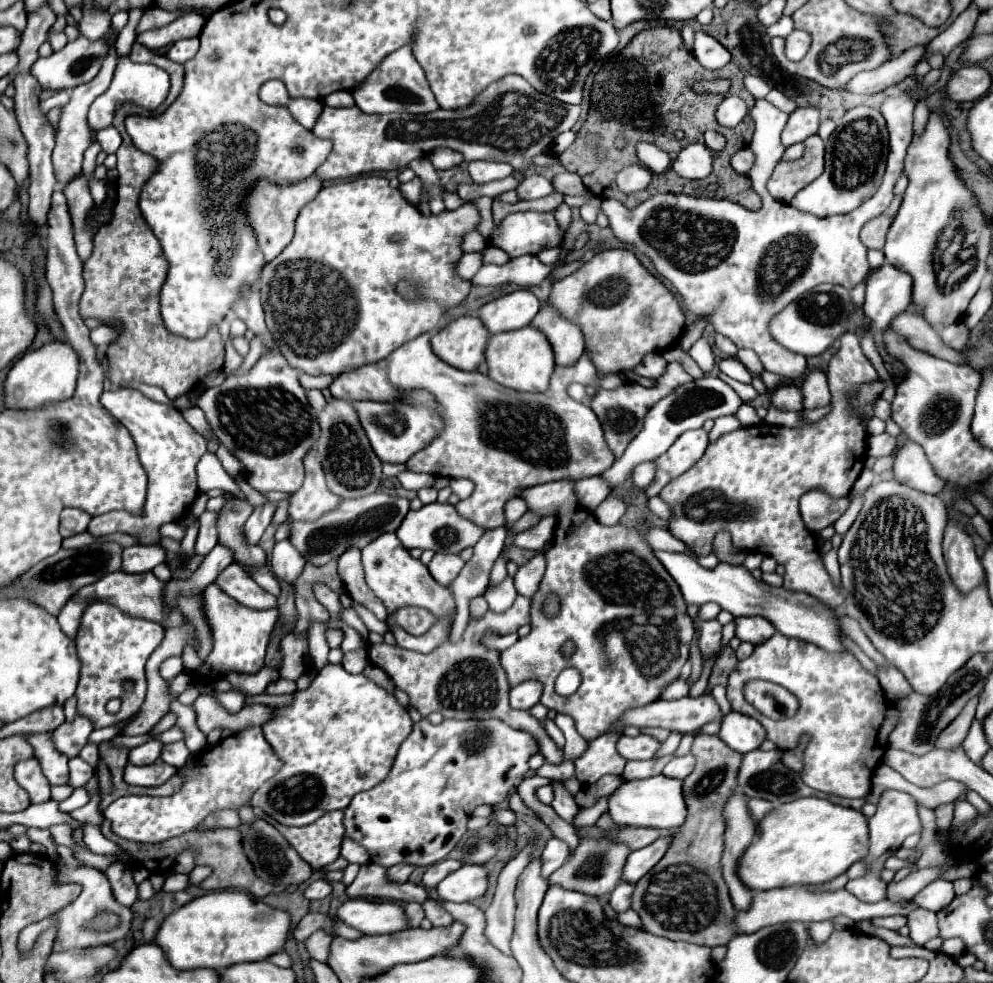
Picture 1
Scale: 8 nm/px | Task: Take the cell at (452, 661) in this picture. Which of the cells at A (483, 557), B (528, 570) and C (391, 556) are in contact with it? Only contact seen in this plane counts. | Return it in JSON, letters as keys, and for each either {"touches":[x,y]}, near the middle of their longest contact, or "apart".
{"A":{"touches":[462,634]},"B":{"touches":[524,595]},"C":{"touches":[419,651]}}

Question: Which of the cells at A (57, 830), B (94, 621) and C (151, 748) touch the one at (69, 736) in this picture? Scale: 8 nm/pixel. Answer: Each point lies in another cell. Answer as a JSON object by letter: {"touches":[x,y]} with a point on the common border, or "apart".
{"A":"apart","B":{"touches":[87,720]},"C":"apart"}

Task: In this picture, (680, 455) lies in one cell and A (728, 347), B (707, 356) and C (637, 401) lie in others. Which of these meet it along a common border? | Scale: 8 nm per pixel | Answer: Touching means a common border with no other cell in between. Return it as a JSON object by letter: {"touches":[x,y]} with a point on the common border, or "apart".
{"A":"apart","B":"apart","C":"apart"}

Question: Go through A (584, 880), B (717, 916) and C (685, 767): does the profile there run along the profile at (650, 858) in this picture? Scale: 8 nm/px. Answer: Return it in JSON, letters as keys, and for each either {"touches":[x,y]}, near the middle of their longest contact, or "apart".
{"A":{"touches":[624,865]},"B":{"touches":[660,858]},"C":"apart"}

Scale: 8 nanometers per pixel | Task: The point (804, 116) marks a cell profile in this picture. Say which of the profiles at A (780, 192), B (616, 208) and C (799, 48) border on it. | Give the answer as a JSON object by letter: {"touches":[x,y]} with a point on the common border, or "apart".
{"A":{"touches":[809,137]},"B":{"touches":[782,132]},"C":"apart"}

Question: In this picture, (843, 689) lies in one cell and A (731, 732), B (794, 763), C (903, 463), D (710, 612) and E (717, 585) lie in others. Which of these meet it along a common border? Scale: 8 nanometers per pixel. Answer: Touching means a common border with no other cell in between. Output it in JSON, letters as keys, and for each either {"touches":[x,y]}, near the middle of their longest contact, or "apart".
{"A":{"touches":[754,719]},"B":{"touches":[803,761]},"C":"apart","D":"apart","E":{"touches":[808,641]}}

